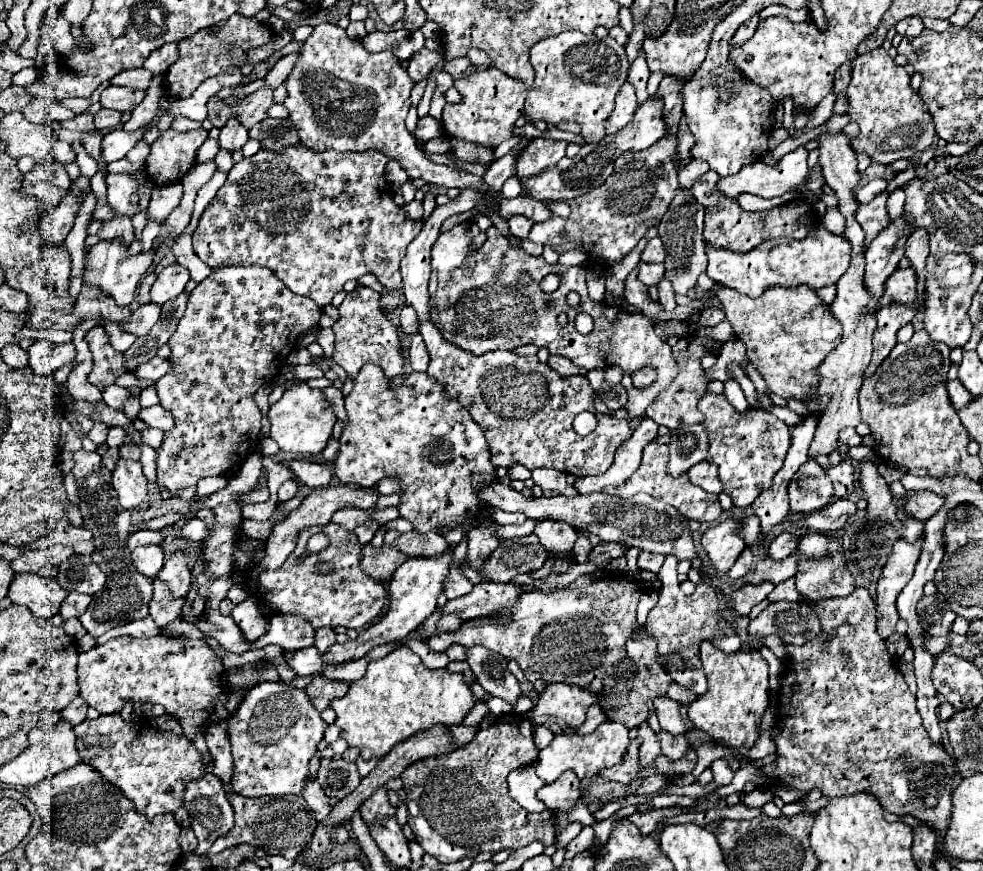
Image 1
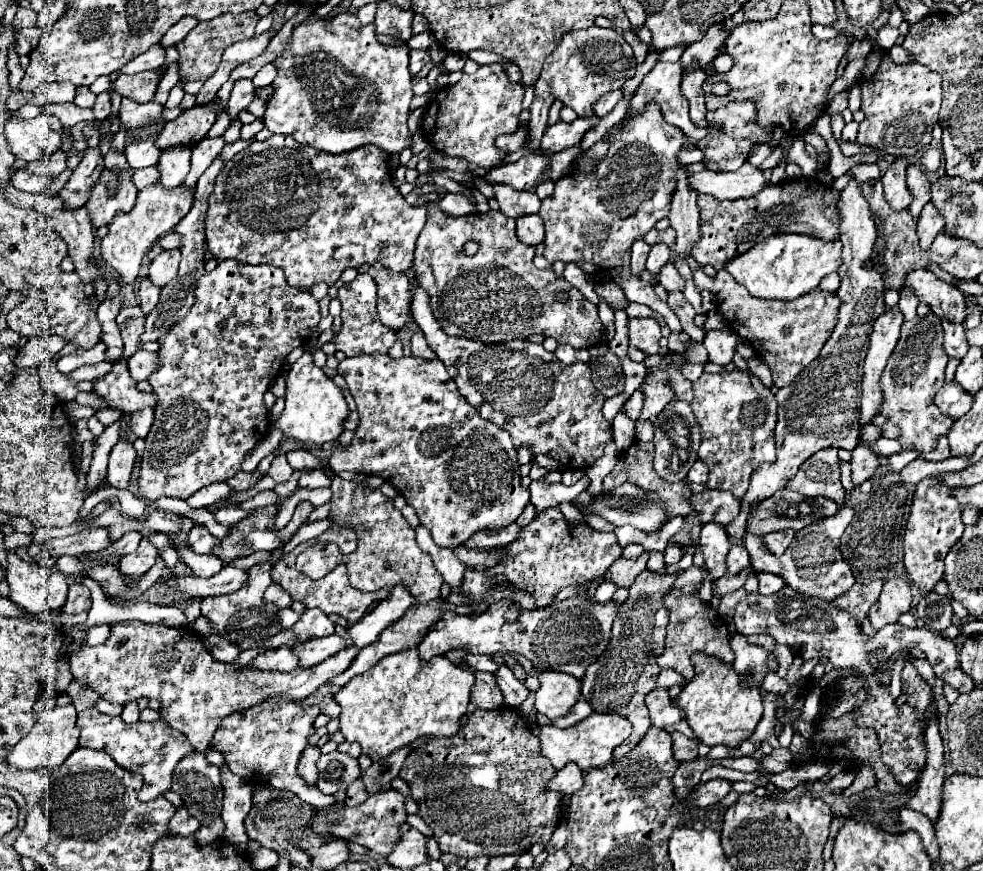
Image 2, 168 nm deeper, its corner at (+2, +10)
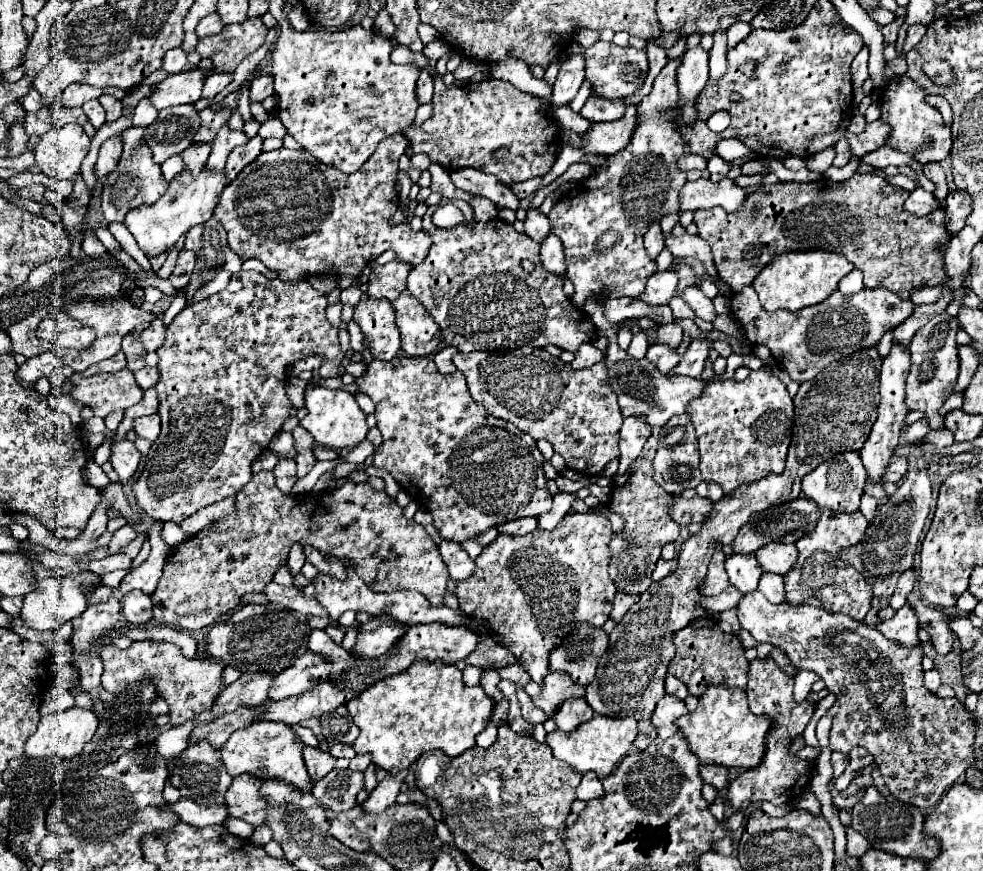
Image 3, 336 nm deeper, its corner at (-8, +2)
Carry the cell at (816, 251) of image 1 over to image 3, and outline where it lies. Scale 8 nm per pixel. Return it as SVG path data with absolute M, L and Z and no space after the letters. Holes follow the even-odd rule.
M829 251L783 253L783 257L775 257L775 261L767 269L763 269L763 273L759 273L753 289L757 291L761 305L767 311L777 309L799 311L803 307L825 301L833 291L837 291L841 277L845 277L849 271L853 271L853 265L843 255L837 253Z

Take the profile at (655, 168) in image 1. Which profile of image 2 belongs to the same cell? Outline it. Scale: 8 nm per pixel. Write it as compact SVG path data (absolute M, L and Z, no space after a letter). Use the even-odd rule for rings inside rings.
M649 105L645 113L633 117L633 121L617 133L617 141L609 145L605 161L601 161L593 173L571 173L555 181L555 193L543 199L539 211L545 225L543 243L549 263L573 261L585 273L595 273L597 265L603 265L611 279L625 291L625 297L661 313L671 333L683 333L677 315L653 293L653 285L629 273L629 255L631 245L669 213L675 185L673 169L677 169L681 137L683 131L669 125L657 105Z

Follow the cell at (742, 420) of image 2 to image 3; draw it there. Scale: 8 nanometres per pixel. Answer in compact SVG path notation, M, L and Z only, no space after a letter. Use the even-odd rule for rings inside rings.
M769 369L751 371L745 381L717 381L709 383L703 389L703 395L693 399L685 413L691 417L691 423L697 433L699 451L701 451L701 479L715 481L721 485L725 493L733 493L737 487L745 483L759 481L769 473L783 473L785 457L791 443L791 427L793 427L793 399L787 393L787 387L775 377Z

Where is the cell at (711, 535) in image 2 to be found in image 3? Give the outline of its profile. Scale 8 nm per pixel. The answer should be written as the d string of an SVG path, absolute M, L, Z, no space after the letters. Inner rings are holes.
M717 545L715 547L715 553L711 557L707 575L703 579L703 585L697 587L701 595L719 595L723 589L729 587L729 581L727 581L725 569L723 569L723 563L725 563L725 553L721 551L721 545Z

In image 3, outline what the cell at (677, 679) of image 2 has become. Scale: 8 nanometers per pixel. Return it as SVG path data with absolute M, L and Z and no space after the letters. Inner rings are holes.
M667 675L667 679L665 679L665 691L669 693L669 695L675 695L675 697L679 697L679 699L685 699L689 693L687 693L687 687L677 679L677 677L673 677L673 675Z

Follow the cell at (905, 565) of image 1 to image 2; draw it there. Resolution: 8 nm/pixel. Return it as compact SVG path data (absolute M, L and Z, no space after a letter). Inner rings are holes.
M907 573L889 579L883 585L879 601L869 609L871 627L877 631L889 623L897 623L897 617L911 609L911 583Z

